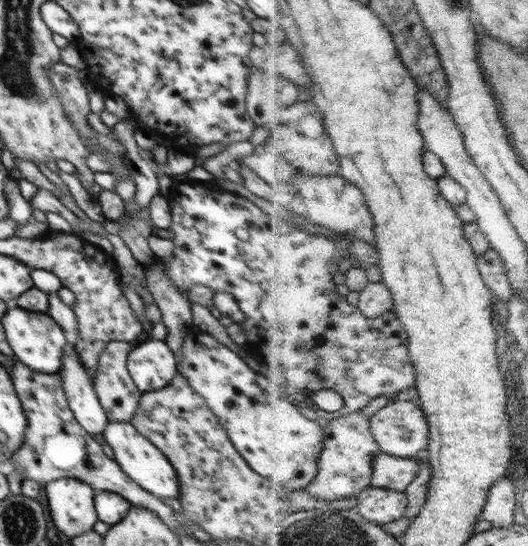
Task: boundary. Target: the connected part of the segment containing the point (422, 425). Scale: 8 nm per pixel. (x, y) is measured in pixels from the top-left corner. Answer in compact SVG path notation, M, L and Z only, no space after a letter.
M405 396L397 397L389 407L385 407L372 417L372 430L383 452L406 458L415 457L425 449L429 450L432 443L432 425L424 407L416 404Z

